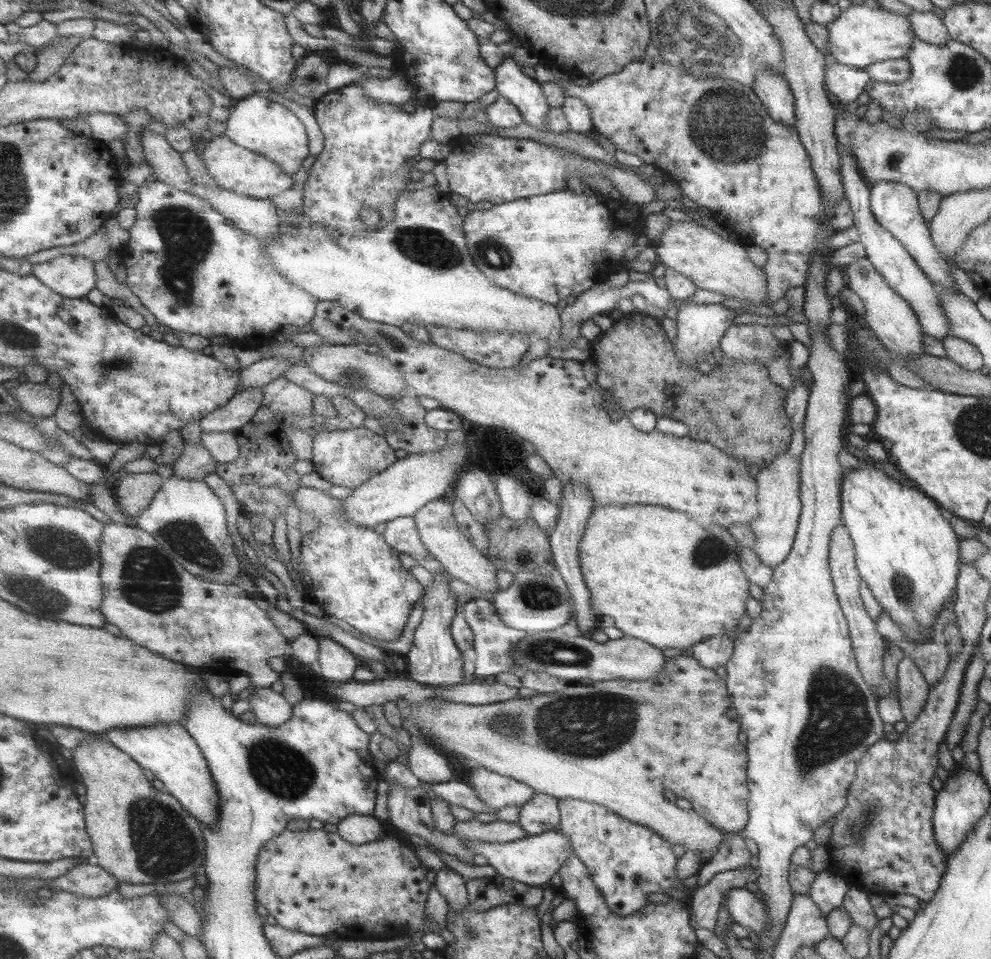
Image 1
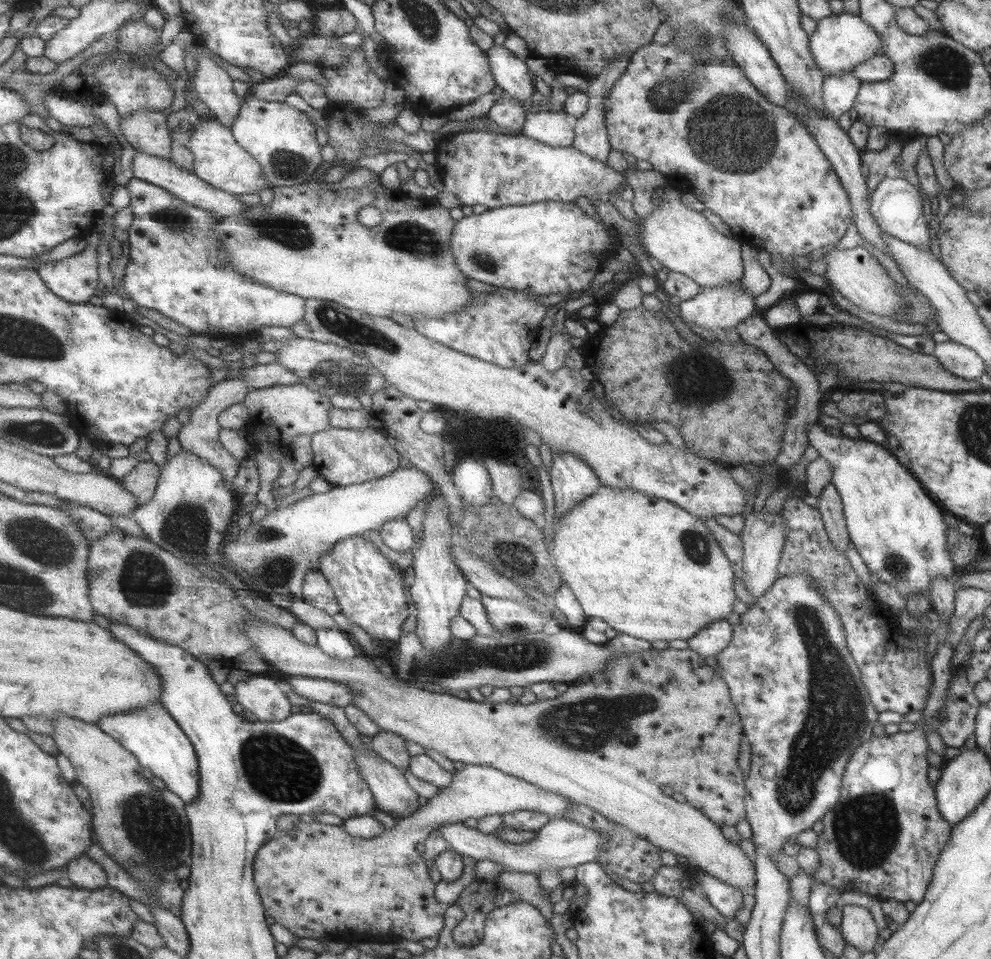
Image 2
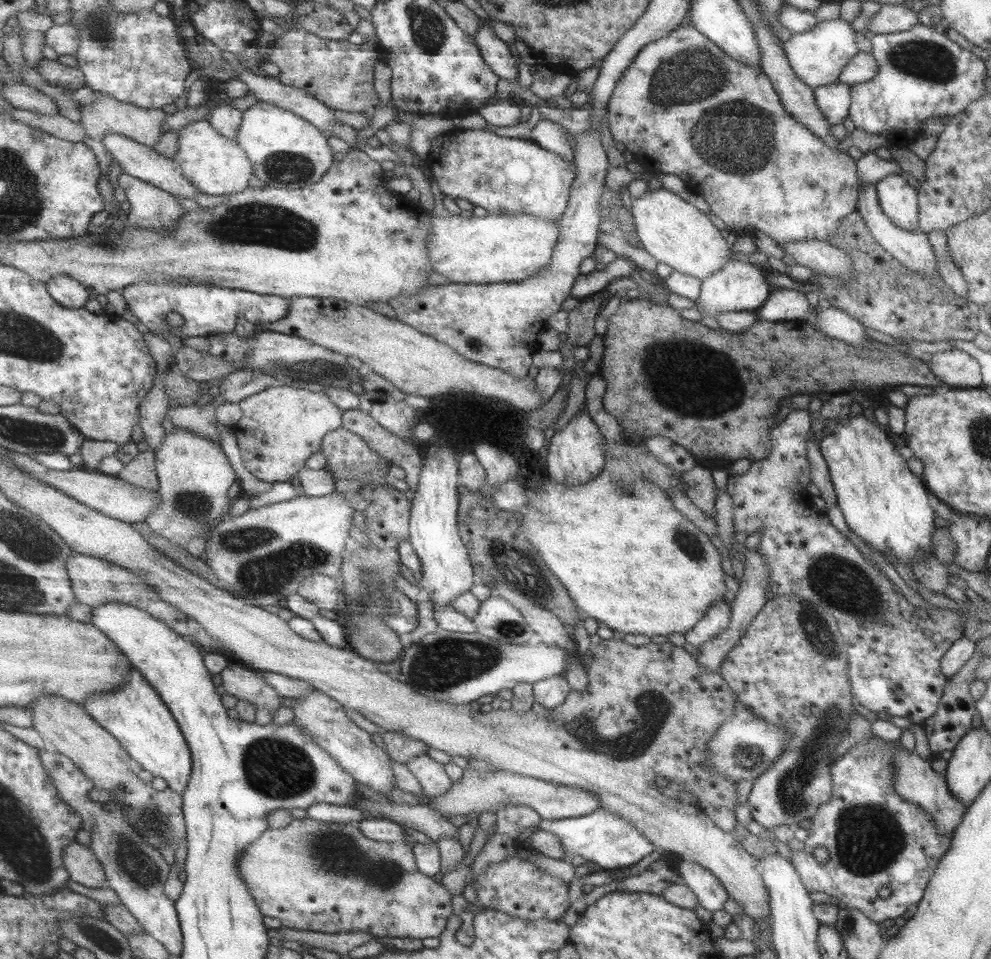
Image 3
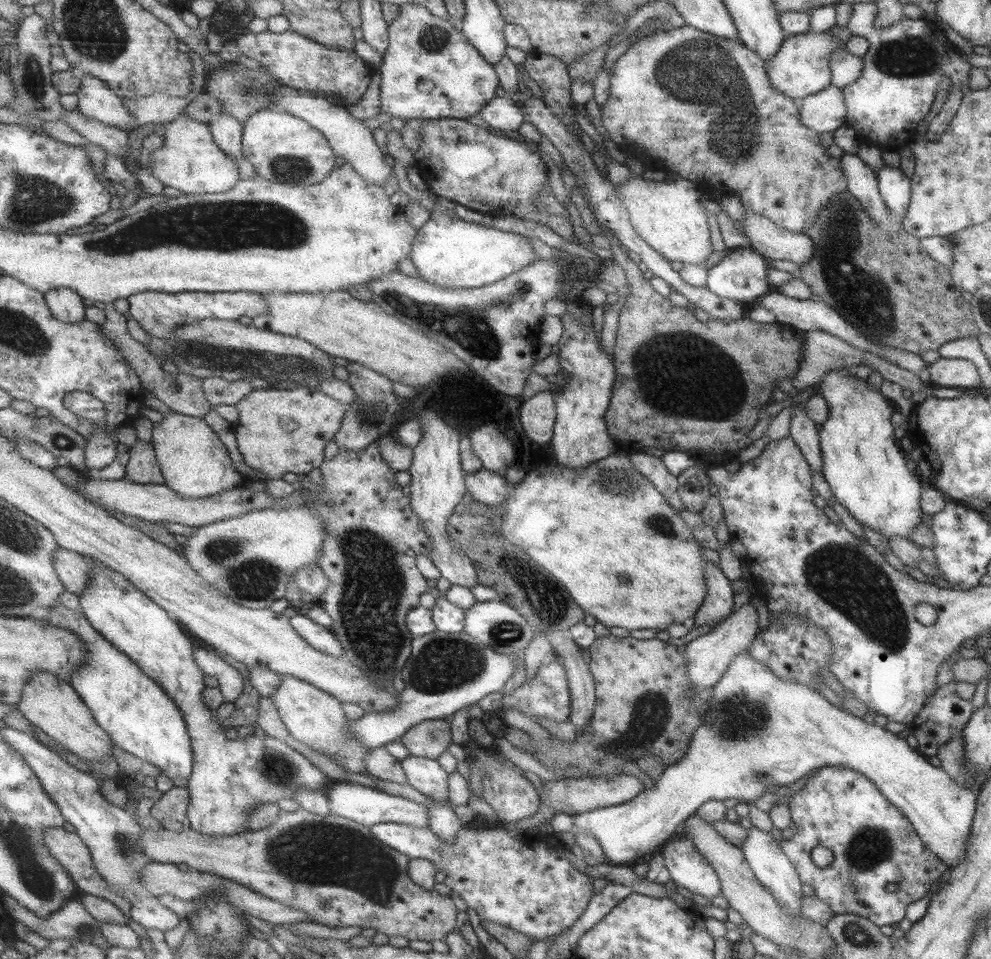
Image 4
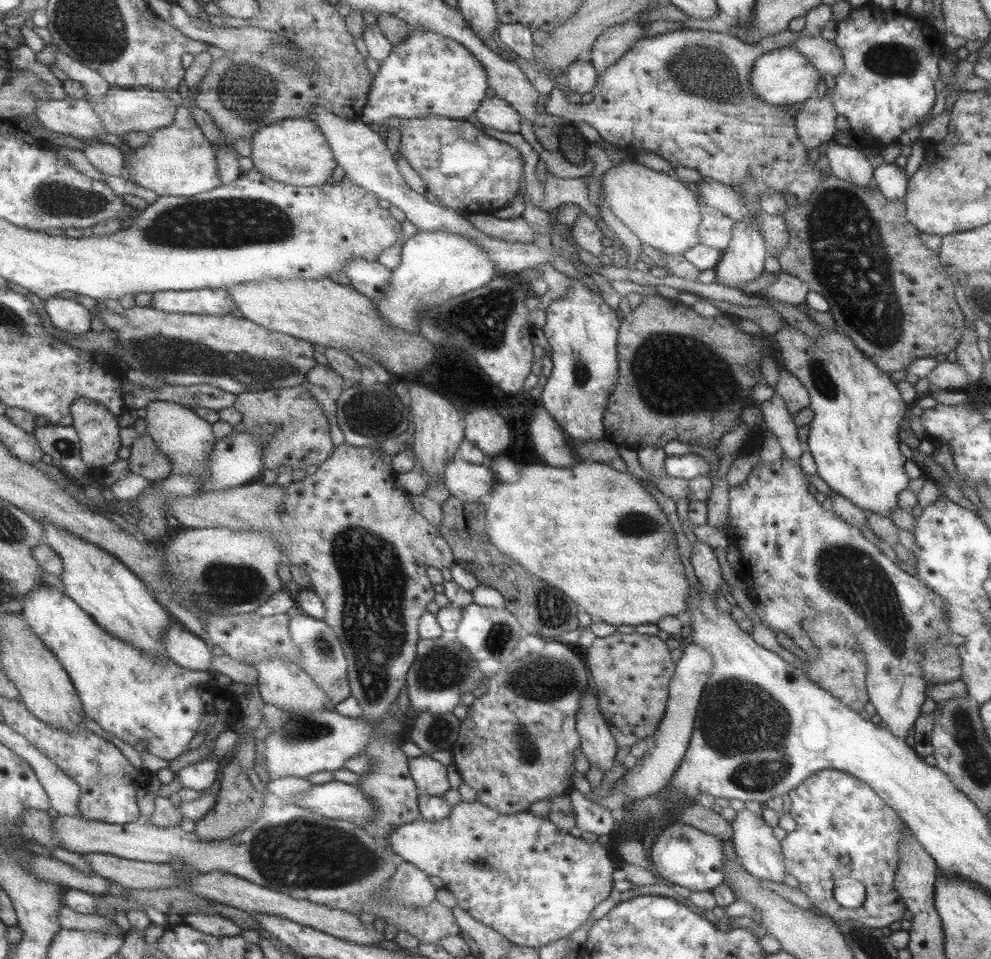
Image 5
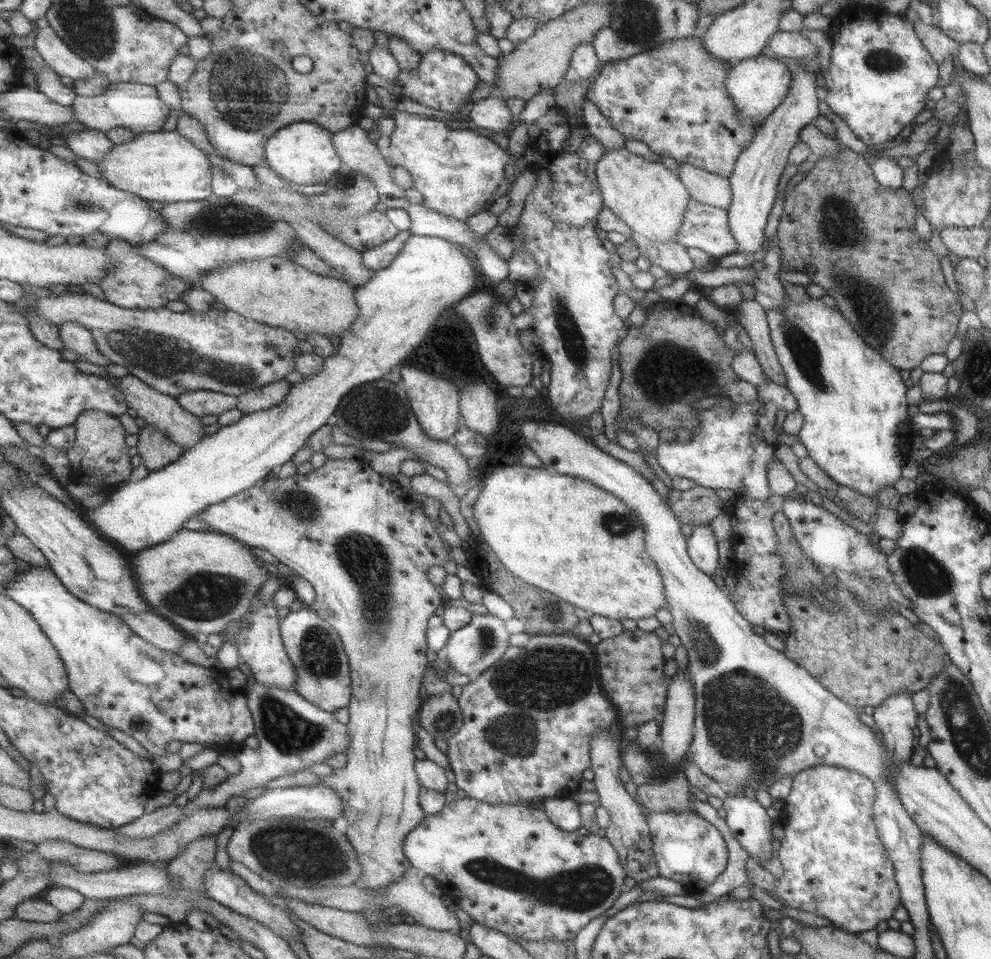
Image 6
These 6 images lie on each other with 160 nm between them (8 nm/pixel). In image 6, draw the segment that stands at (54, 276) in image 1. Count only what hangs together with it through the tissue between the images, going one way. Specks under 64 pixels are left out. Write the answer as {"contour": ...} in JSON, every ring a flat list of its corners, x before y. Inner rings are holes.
{"contour":[[69,321,60,324,60,336,65,341,67,350,73,351,81,357,81,360,103,366,109,366,114,362,104,356,98,347,94,332,84,324]]}

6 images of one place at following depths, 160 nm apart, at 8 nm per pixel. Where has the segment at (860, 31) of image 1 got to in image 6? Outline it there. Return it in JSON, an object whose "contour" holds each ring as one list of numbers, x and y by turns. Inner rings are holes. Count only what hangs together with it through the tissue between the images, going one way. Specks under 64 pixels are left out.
{"contour":[[765,52,731,65,726,76,726,87,729,100,735,112,738,112,738,119,742,123,747,122,754,127,758,126,759,122,781,105,791,86,794,75,792,71,793,69,787,68,783,62,779,61,779,58,775,59]]}

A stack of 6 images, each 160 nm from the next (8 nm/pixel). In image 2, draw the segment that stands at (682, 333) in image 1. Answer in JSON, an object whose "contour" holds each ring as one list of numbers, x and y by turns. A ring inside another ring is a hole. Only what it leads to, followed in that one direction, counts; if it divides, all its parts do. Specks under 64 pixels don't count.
{"contour":[[740,280,715,288,701,287,699,294,689,300,681,301,677,305,678,317,688,326,700,326,705,330,718,329,721,336,725,330,735,327,755,314,757,308,753,304,754,298,755,296,745,294,745,291,740,288]]}

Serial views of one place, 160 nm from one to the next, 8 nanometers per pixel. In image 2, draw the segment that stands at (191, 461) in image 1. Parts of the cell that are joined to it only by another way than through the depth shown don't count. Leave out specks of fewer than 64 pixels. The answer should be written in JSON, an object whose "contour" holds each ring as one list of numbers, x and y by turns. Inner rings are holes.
{"contour":[[237,376,218,382,202,404,191,412,191,419,188,423,182,425,177,436,183,450,211,463,211,466,223,473,226,478,224,484,227,486,227,490,233,493,235,493,234,488,232,488,233,482,235,482,235,478,241,472,241,461,233,457,233,454,221,443,220,432,223,428,219,422,219,415,230,406,243,403,250,391,250,384,243,377]]}

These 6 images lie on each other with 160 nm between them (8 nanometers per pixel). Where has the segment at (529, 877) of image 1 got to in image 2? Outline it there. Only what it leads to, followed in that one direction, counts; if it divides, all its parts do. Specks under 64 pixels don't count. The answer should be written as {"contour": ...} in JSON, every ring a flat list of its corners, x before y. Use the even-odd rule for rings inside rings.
{"contour":[[551,817,538,831,535,836,521,844,506,843,490,834,483,834,477,829,467,827,463,823,451,823,437,828,442,839,447,843,448,850,457,852,463,856,469,856,473,860,492,860,505,871,531,872,539,874,546,868,565,868,591,862,595,860,595,853,604,843,604,834,585,828,572,820,562,817]]}

